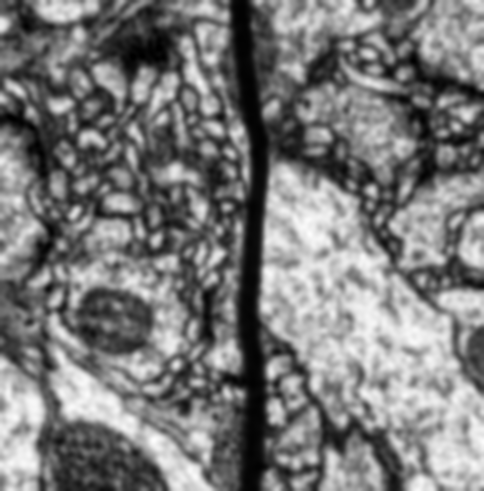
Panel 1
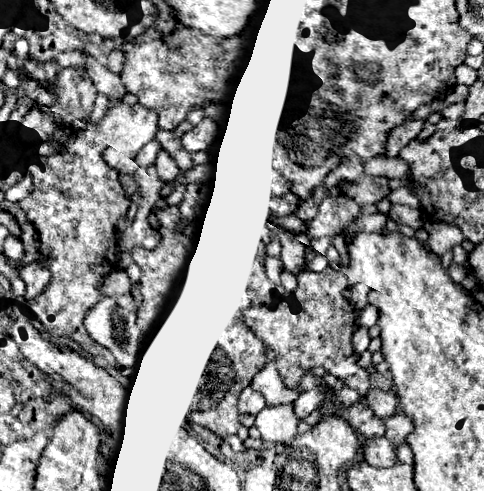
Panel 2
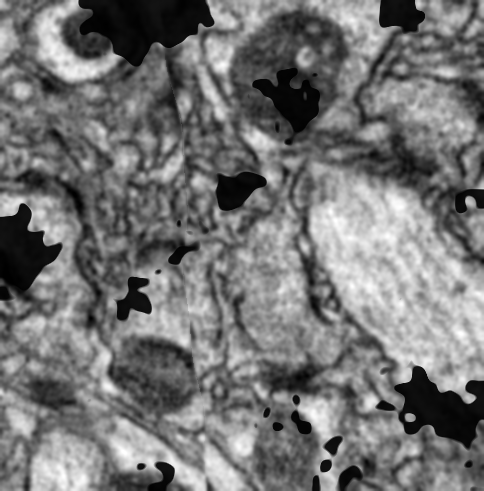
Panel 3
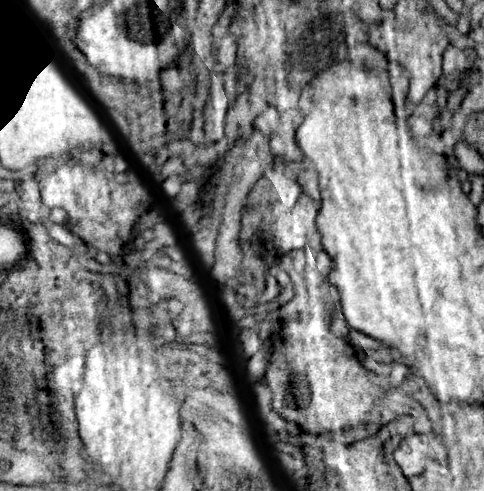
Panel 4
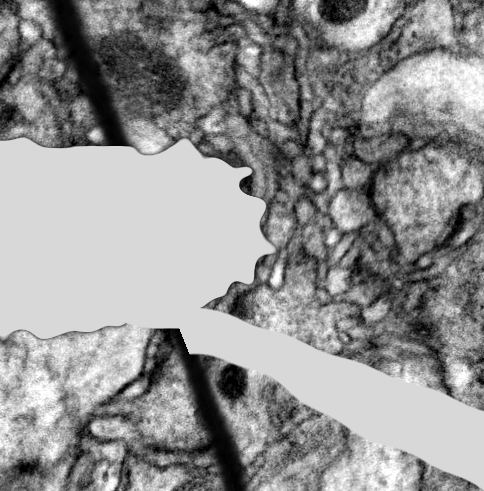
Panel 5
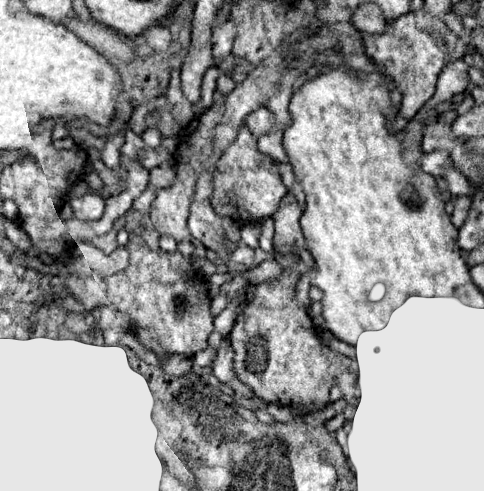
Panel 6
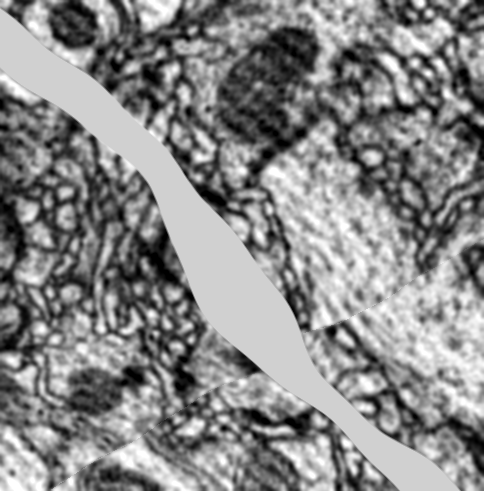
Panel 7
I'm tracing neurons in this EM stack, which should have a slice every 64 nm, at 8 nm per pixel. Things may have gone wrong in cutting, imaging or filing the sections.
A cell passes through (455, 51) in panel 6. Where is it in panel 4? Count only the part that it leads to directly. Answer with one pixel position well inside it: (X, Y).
(438, 4)

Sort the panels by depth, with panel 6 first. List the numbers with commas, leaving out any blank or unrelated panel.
6, 4, 5, 7, 1, 3, 2

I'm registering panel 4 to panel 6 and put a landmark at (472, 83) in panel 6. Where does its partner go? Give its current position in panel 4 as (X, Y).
(478, 58)

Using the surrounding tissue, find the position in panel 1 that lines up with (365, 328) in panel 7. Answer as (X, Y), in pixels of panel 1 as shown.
(276, 317)

